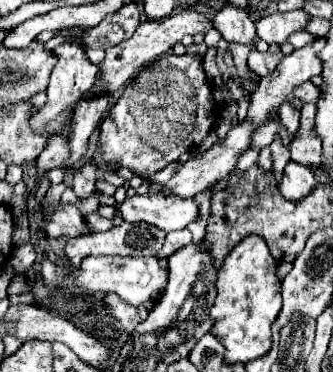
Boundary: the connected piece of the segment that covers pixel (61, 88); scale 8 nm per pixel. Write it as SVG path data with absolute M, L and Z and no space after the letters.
M60 44L54 52L56 52L56 66L54 66L54 70L50 74L50 84L46 88L48 100L46 100L44 108L38 114L34 114L32 120L30 120L32 128L38 130L38 132L42 132L44 126L50 120L54 120L60 112L64 112L68 106L74 106L90 90L90 86L94 84L96 74L98 74L98 66L94 66L88 60L88 56L86 56L86 52L84 52L84 48L80 44Z

